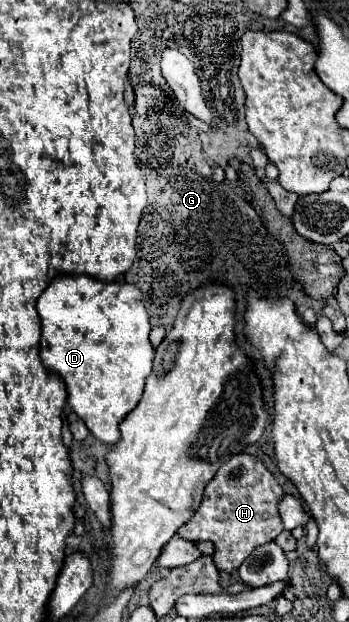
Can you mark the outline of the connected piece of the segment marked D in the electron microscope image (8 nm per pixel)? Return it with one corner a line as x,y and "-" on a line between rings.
58,275
36,303
42,321
40,357
44,367
56,373
68,391
68,405
86,423
90,433
108,443
116,445
120,439
120,421
138,405
146,377
152,371
154,349
150,345
150,317
142,305
142,291
136,285
124,281
98,281
88,275

